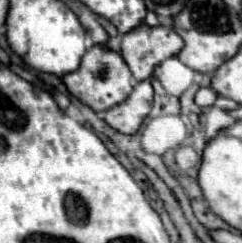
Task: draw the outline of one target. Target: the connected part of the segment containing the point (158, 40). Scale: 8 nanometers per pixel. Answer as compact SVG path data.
M164 23L155 27L141 25L137 27L137 31L123 35L121 55L129 65L133 77L137 81L143 81L153 77L153 71L159 63L179 55L183 45L183 39L173 28L168 25L165 28Z

